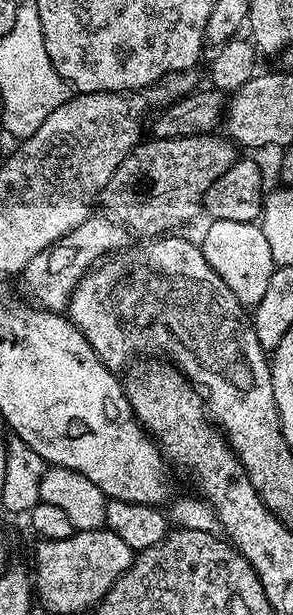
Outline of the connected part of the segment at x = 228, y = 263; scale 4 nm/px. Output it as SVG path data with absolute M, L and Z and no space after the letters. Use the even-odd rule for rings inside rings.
M236 223L230 228L230 231L231 236L226 239L225 236L219 235L217 228L209 228L207 236L201 239L203 256L205 261L209 261L209 265L217 273L217 277L221 277L221 281L225 281L225 285L229 285L229 289L233 289L233 297L237 297L237 301L243 304L244 308L253 309L259 304L261 297L265 297L265 289L269 289L269 281L276 269L276 264L270 256L269 246L265 242L265 236L259 225ZM243 266L247 266L247 271L251 275L242 275L235 268Z

